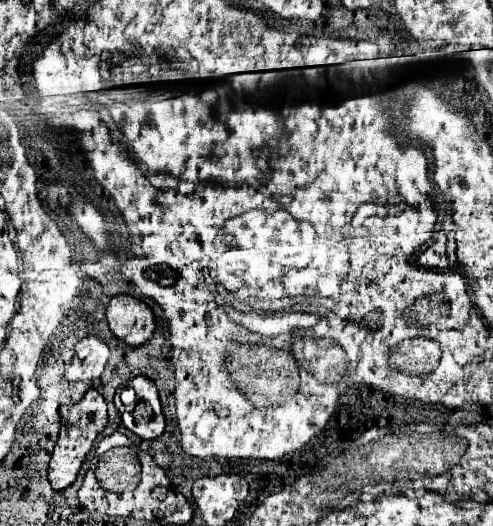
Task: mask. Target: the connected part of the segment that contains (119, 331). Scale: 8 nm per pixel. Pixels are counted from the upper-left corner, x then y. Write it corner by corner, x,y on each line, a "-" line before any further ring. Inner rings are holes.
117,295
107,305
107,323
117,339
139,347
153,337
155,315
147,303
131,295

